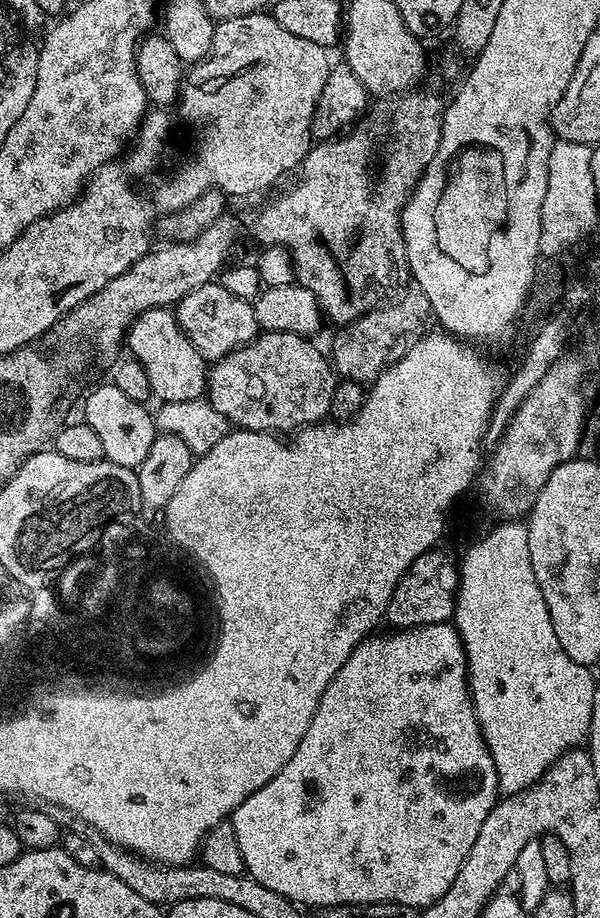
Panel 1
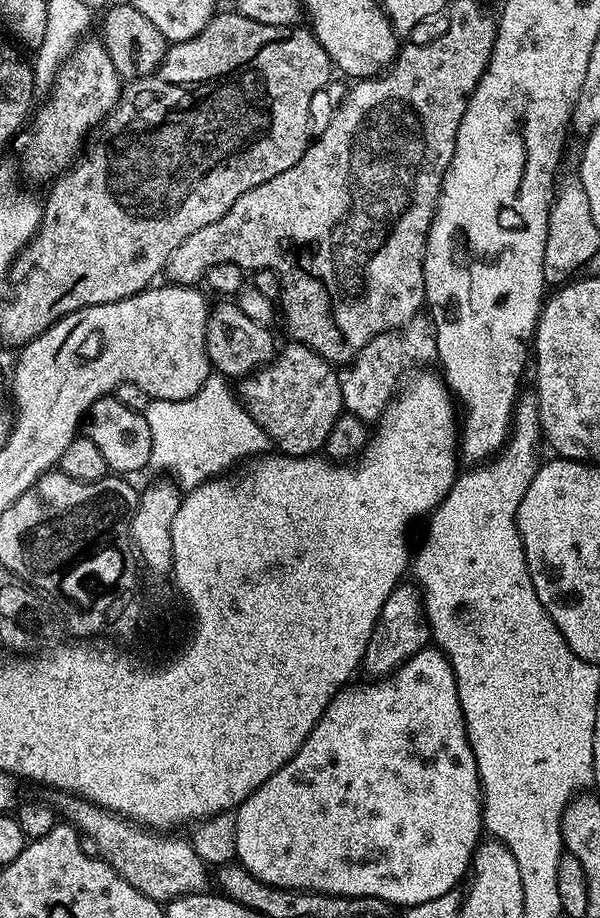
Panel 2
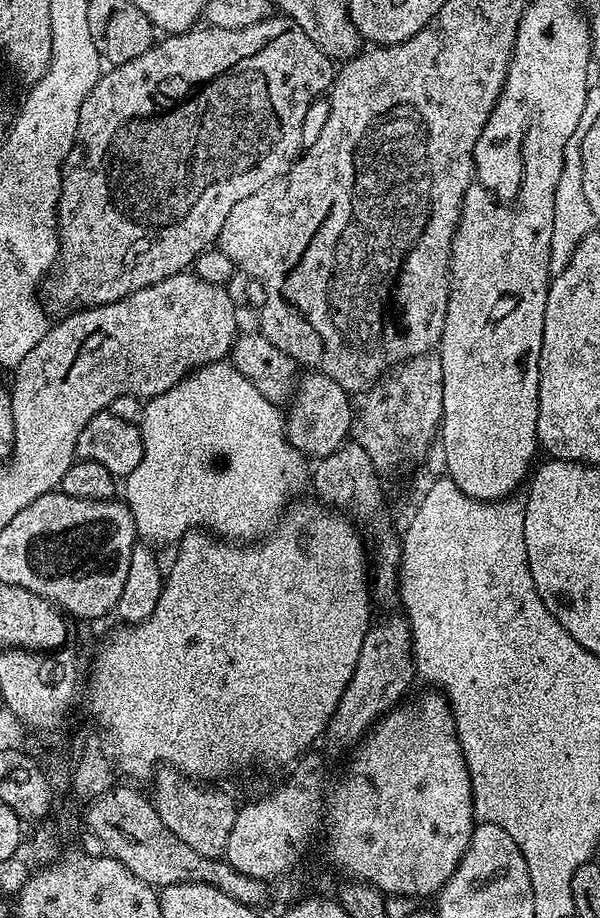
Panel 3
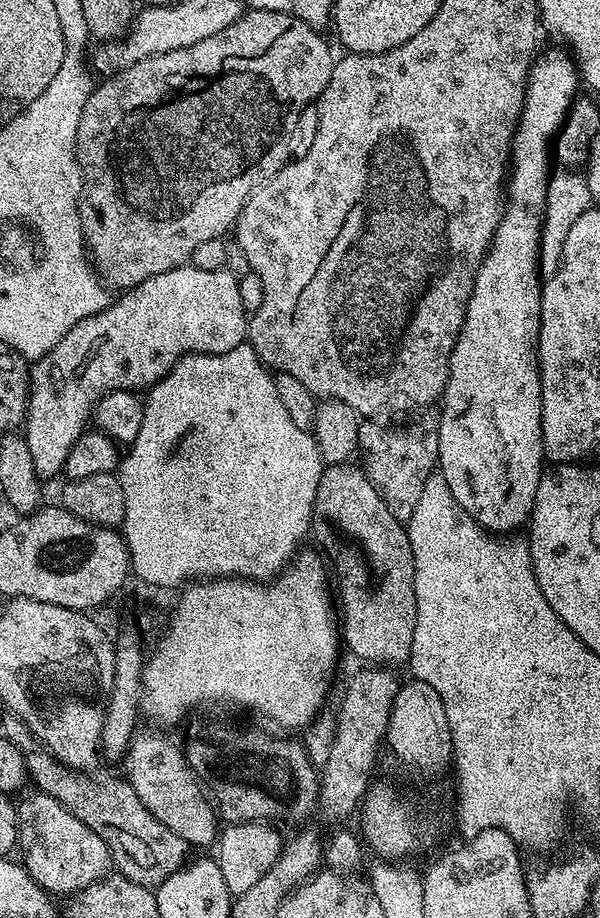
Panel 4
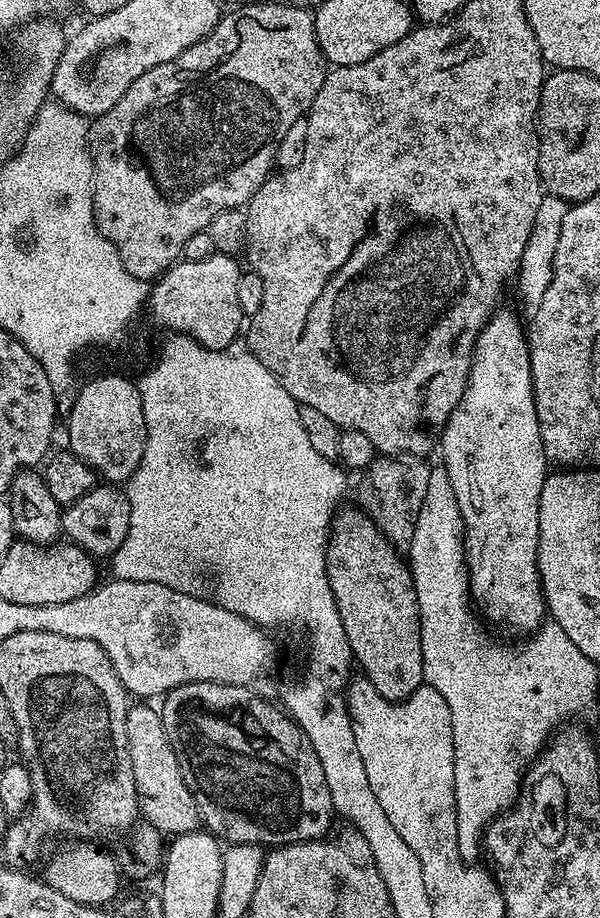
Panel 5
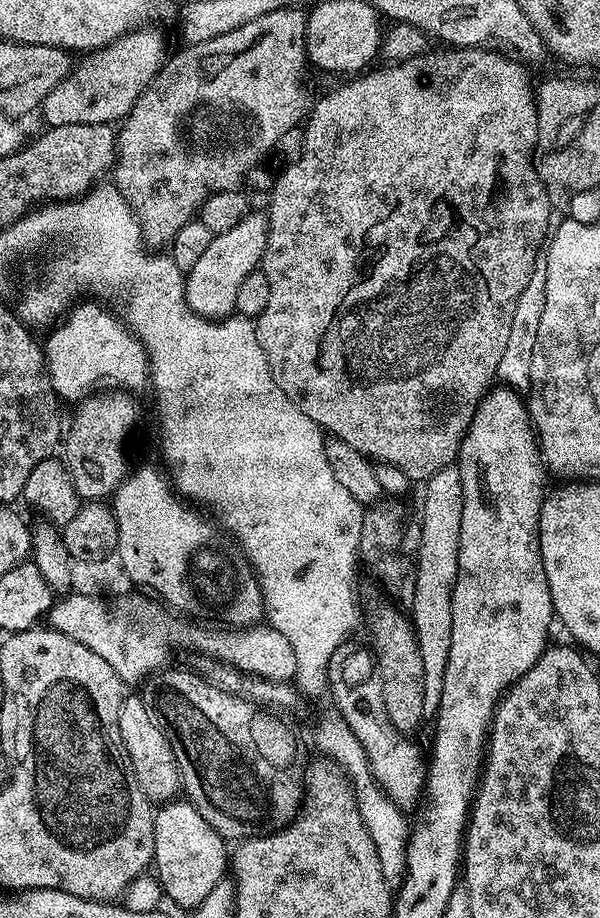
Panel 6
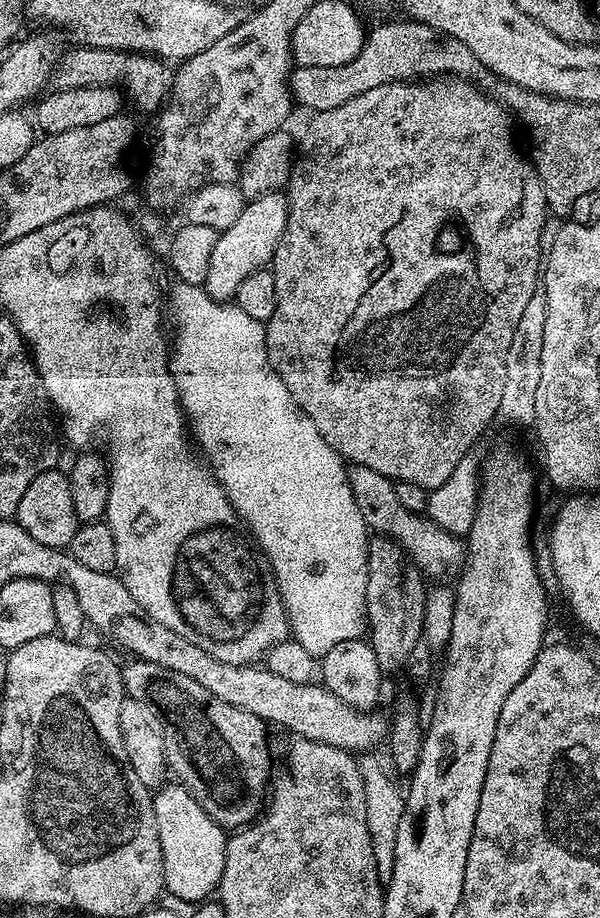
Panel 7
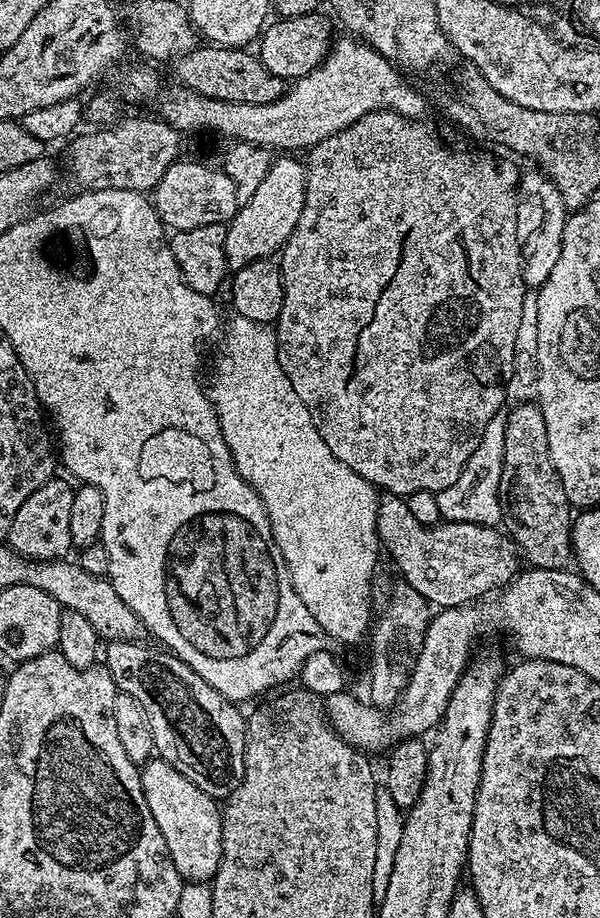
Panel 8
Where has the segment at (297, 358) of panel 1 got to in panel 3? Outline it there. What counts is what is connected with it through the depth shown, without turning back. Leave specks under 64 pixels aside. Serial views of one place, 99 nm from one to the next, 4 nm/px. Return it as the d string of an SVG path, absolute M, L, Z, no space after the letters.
M305 371L299 377L296 385L296 391L293 392L290 403L286 408L286 431L288 441L291 442L305 458L319 458L326 454L334 454L334 450L338 450L349 439L352 430L352 400L349 392L342 386L338 386L338 382L334 382L334 378L326 378L326 374Z

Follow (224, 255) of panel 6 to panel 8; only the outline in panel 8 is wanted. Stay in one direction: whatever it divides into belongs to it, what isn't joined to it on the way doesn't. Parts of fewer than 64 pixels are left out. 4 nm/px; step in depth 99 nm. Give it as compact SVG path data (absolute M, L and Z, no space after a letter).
M284 154L273 159L269 173L254 191L254 196L241 204L236 217L226 225L226 258L229 269L250 266L250 262L258 262L275 257L290 238L294 226L298 226L298 214L302 214L302 206L306 198L305 165L291 160L291 155Z

